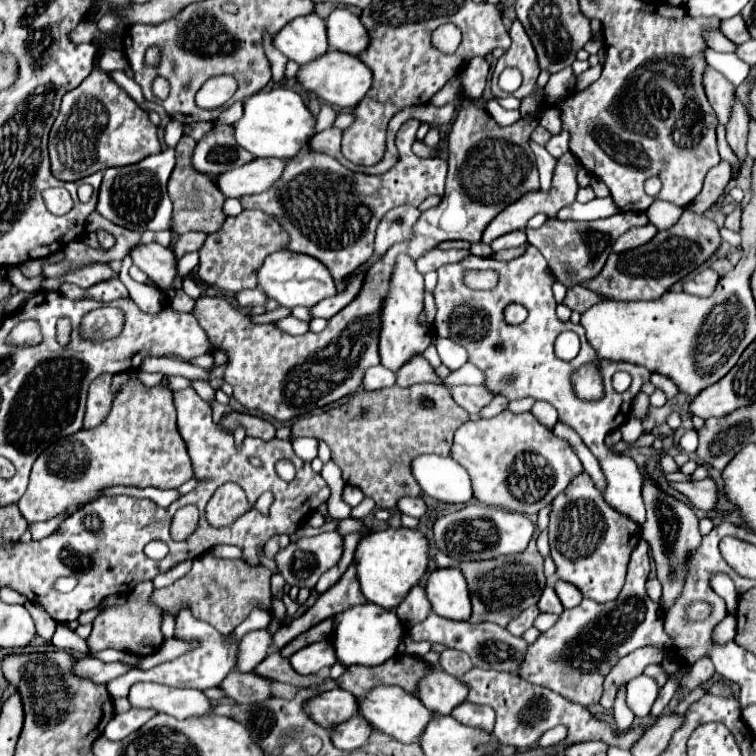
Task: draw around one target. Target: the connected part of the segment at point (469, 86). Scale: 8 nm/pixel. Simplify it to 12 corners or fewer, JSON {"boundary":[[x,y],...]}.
{"boundary":[[473,58],[461,80],[465,94],[481,96],[487,84],[489,62]]}

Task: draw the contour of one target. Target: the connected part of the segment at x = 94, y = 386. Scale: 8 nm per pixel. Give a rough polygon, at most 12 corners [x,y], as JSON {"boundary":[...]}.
{"boundary":[[111,374],[91,382],[83,428],[95,428],[113,402]]}

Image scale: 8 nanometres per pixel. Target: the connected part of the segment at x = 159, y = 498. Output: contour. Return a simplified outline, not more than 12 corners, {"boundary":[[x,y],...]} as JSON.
{"boundary":[[111,486],[99,496],[151,498],[159,506],[169,506],[179,498],[177,490]]}

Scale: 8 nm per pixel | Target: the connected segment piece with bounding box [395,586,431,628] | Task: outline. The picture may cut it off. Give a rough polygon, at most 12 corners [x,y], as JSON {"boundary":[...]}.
{"boundary":[[423,588],[407,594],[395,612],[409,628],[431,614]]}

